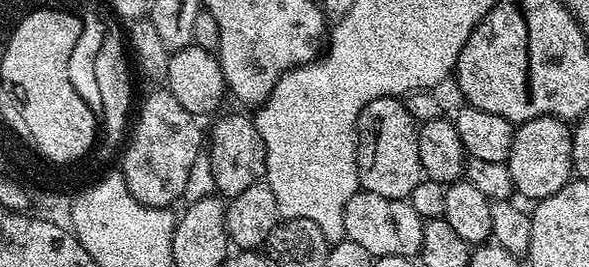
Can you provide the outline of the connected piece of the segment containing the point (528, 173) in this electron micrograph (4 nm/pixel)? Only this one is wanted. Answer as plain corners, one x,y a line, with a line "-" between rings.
546,115
518,124
513,137
513,149
506,165
513,177
516,192
530,201
538,201
557,193
565,184
572,182
571,136
572,128
562,119

